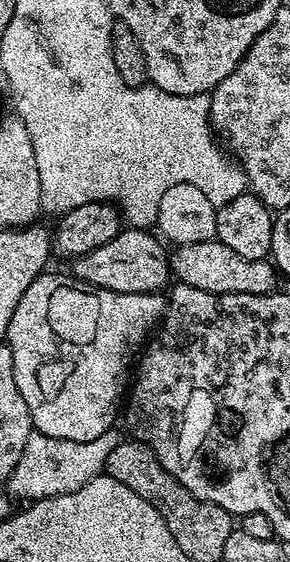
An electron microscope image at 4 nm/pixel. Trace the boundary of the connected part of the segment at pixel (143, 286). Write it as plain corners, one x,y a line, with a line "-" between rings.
127,226
119,231
108,245
100,245
100,249
92,249
92,253
79,255
73,260
73,278
89,283
91,287
108,289
112,293
140,293
153,295
161,292
166,282
171,282
170,256
163,240
157,234
146,229

